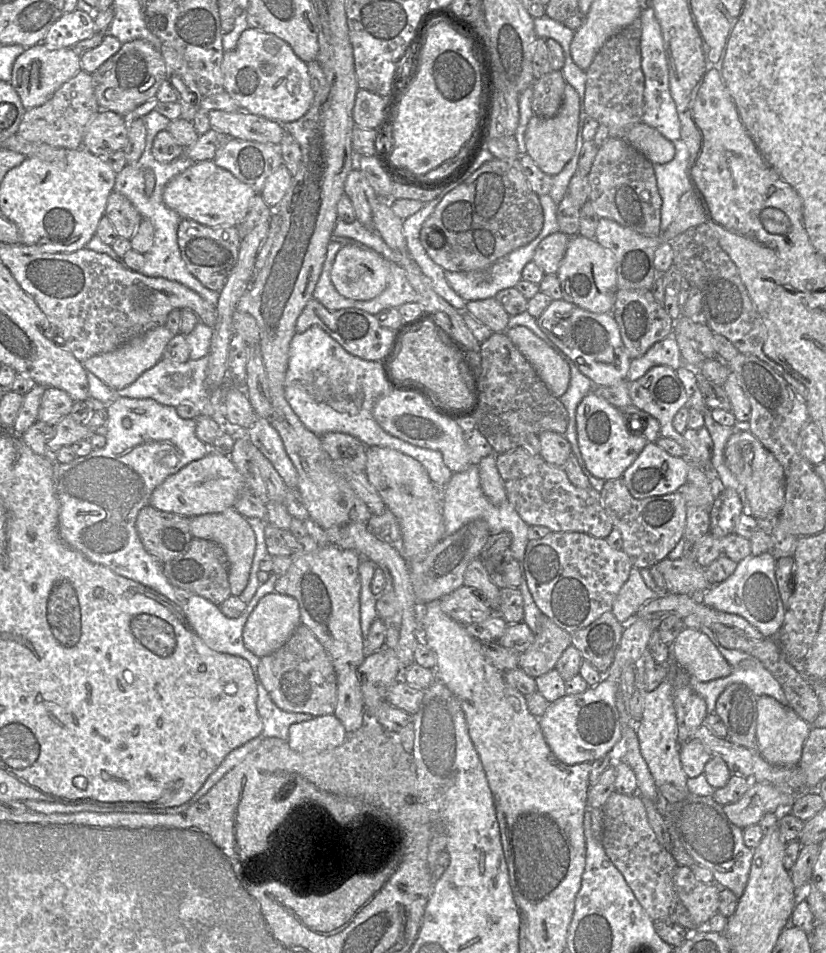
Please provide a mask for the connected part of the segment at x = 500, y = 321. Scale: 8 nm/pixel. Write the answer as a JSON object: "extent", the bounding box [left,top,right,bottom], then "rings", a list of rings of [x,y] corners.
{"extent":[465,297,510,332],"rings":[[[495,297],[468,301],[465,310],[492,332],[506,332],[508,330],[507,324],[510,315]]]}

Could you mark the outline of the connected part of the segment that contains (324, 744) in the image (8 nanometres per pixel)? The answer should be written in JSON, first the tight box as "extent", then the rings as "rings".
{"extent":[287,714,347,752],"rings":[[[332,714],[292,724],[287,742],[297,752],[323,752],[341,746],[347,735],[343,724]]]}

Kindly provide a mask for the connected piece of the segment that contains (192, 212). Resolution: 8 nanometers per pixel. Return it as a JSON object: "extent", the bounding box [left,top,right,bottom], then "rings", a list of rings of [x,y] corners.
{"extent":[163,161,257,227],"rings":[[[213,161],[196,162],[171,179],[163,190],[165,205],[182,219],[191,219],[210,227],[236,226],[246,216],[251,199],[257,193],[230,171]]]}

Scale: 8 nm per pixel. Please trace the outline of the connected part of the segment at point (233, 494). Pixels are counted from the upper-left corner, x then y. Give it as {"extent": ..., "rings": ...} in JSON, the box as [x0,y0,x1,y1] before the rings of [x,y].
{"extent":[149,453,249,518],"rings":[[[208,453],[204,458],[189,463],[177,473],[167,477],[152,492],[149,505],[163,512],[192,518],[221,513],[233,507],[239,495],[245,490],[249,490],[247,483],[231,458]]]}

